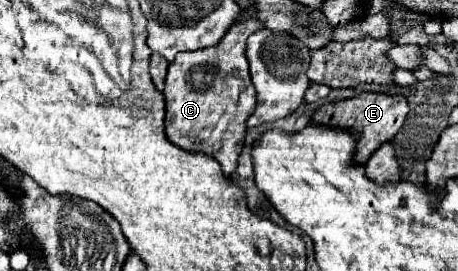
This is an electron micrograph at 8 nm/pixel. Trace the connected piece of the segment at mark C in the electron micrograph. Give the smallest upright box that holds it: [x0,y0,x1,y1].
[164,19,264,177]

